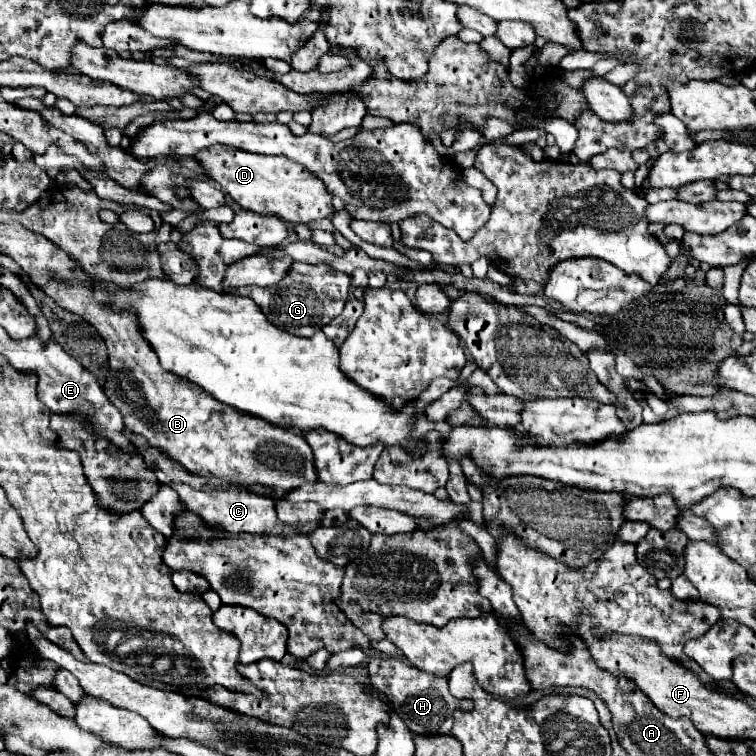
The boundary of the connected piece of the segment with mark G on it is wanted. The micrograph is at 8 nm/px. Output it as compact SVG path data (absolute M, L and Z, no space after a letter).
M295 262L291 274L283 280L283 290L261 290L261 296L255 296L255 300L267 316L277 318L277 326L281 330L295 336L313 336L329 320L337 318L343 312L349 288L351 278L327 264L305 266L301 262Z

